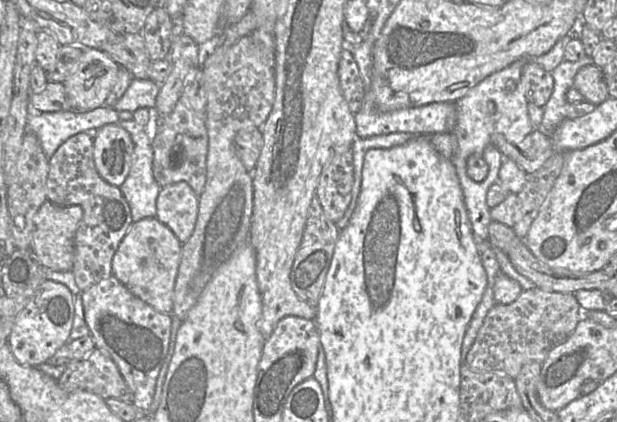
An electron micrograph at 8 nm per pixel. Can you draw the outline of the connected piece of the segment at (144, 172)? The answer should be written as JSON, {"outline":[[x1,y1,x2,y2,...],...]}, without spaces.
{"outline":[[133,120,120,121,118,125,131,136,134,151,129,174,119,186,125,197,133,222,156,216,156,200,161,190,153,176,153,149,144,126]]}

